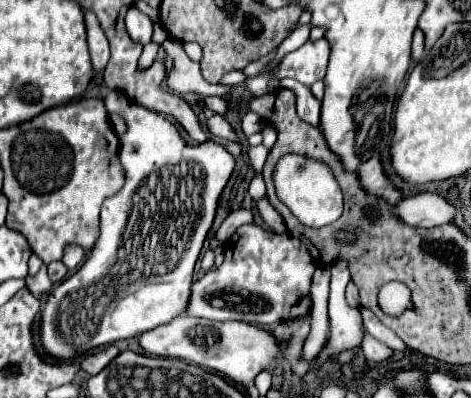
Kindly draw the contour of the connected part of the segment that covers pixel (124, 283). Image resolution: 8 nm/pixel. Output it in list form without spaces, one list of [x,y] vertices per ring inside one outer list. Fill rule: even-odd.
[[[111,90],[105,98],[105,106],[109,114],[121,116],[127,124],[127,130],[119,138],[119,158],[127,180],[115,196],[103,202],[101,236],[89,252],[87,262],[71,278],[53,288],[41,310],[39,342],[43,354],[61,362],[71,362],[97,346],[135,338],[185,312],[195,262],[207,230],[213,224],[219,194],[235,166],[235,158],[221,144],[209,140],[189,146],[171,120],[129,102],[119,92]]]

